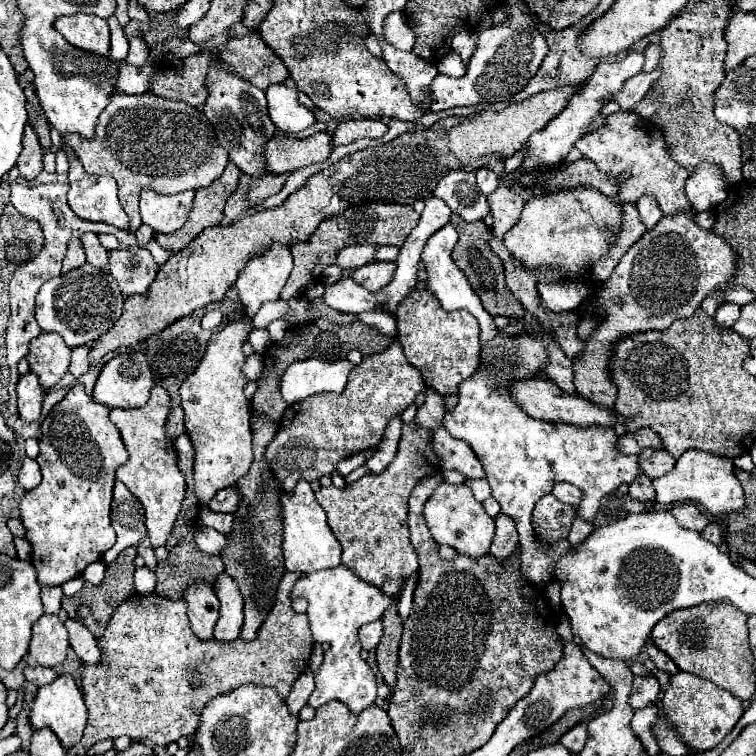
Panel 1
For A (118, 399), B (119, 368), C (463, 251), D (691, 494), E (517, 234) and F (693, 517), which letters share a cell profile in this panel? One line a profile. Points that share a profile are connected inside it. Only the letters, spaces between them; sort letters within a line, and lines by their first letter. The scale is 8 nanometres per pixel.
A B
C
D
E
F

